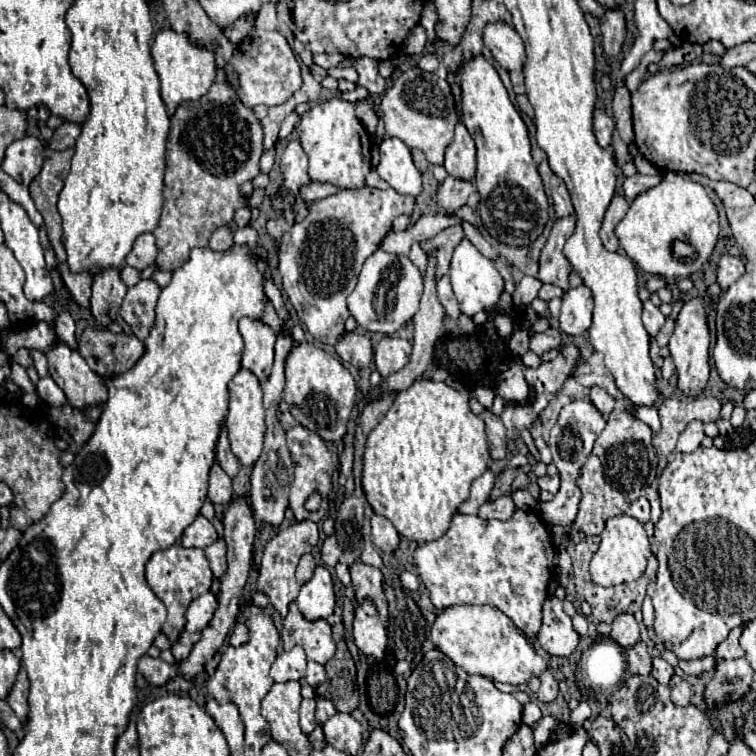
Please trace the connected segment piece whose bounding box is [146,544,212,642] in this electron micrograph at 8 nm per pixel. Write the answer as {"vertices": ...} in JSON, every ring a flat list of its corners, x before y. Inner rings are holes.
{"vertices":[[174,544,166,550,154,552,146,564,146,582,152,588,152,592,166,604,168,618,162,626,162,632,170,638,170,642,176,642,176,638,180,636,180,630,184,630,184,610,194,598,208,592,212,584,212,572,204,550,184,548,180,544]]}

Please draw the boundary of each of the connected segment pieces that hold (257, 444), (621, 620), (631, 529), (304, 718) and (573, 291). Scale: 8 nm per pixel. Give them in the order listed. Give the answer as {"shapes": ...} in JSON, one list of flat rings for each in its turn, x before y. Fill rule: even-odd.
{"shapes":[[[240,370,232,382,230,382,230,412,226,416,226,426,230,432,230,446,236,458,244,466,254,466,256,458,262,452,262,442,264,442,264,406,262,406,262,388,258,378,250,370]],[[618,614,612,622,612,632,610,632,610,638,616,640,622,648,630,648,634,646,638,640,640,640,640,634,638,634,638,624,634,620,632,614]],[[626,514,608,518,604,532,600,534,600,546,598,552,594,554,592,562,590,562,590,574,594,584,598,586,616,586,616,584,624,584,624,582,632,582,638,580,648,564,648,558,652,556,650,550,650,540,648,534,644,530,644,526]],[[302,700,302,706,300,706,300,726,302,726,304,734,310,734,316,728,314,704,316,704,316,700]],[[588,286,570,288,562,298,562,310,560,310,560,328,566,334,584,334,592,324,592,292]]]}

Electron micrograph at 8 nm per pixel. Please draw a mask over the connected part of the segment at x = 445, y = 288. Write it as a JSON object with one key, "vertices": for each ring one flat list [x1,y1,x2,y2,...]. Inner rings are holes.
{"vertices":[[442,276,438,280,438,298,440,298,440,302,442,302,442,306,444,306,444,310,446,310,448,316,452,316,452,318,460,316,460,306,456,302,456,296,452,292,448,276]]}

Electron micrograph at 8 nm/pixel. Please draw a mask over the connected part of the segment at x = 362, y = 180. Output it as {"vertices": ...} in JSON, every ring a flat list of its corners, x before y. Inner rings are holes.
{"vertices":[[332,98,312,106,296,126,298,140,310,158,308,176,312,182,328,182,338,188,364,188,370,172,370,136,346,100]]}

